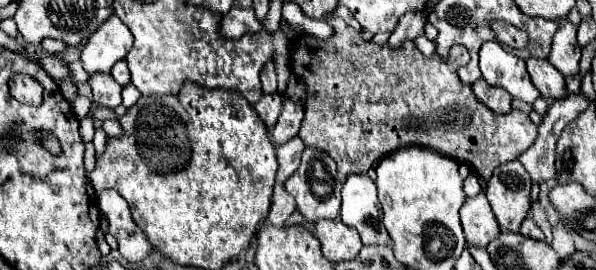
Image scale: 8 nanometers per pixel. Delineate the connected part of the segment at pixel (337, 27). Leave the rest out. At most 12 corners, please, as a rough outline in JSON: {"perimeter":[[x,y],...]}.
{"perimeter":[[298,34],[298,136],[362,174],[424,146],[484,182],[538,128],[492,114],[448,58]]}

